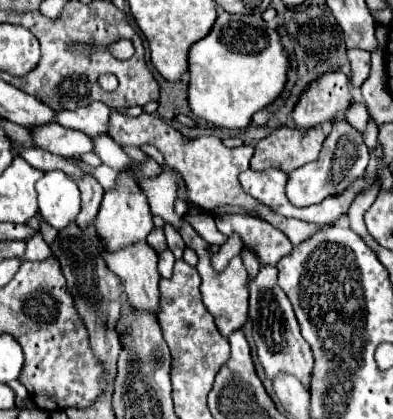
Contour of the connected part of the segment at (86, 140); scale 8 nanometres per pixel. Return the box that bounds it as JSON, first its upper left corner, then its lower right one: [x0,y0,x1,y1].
[32,123,94,157]

